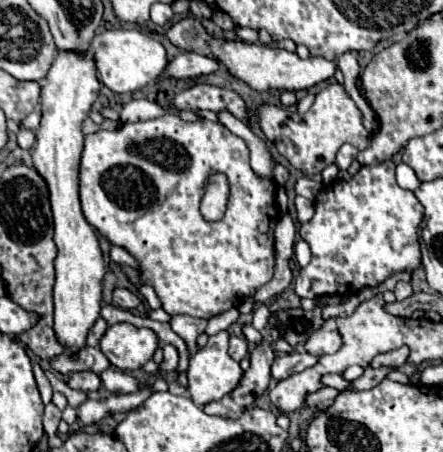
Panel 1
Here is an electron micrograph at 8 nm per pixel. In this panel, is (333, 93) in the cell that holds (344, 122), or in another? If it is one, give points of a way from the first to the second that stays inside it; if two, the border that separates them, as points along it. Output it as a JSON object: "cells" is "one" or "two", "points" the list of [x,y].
{"cells":"one","points":[[343,111]]}

